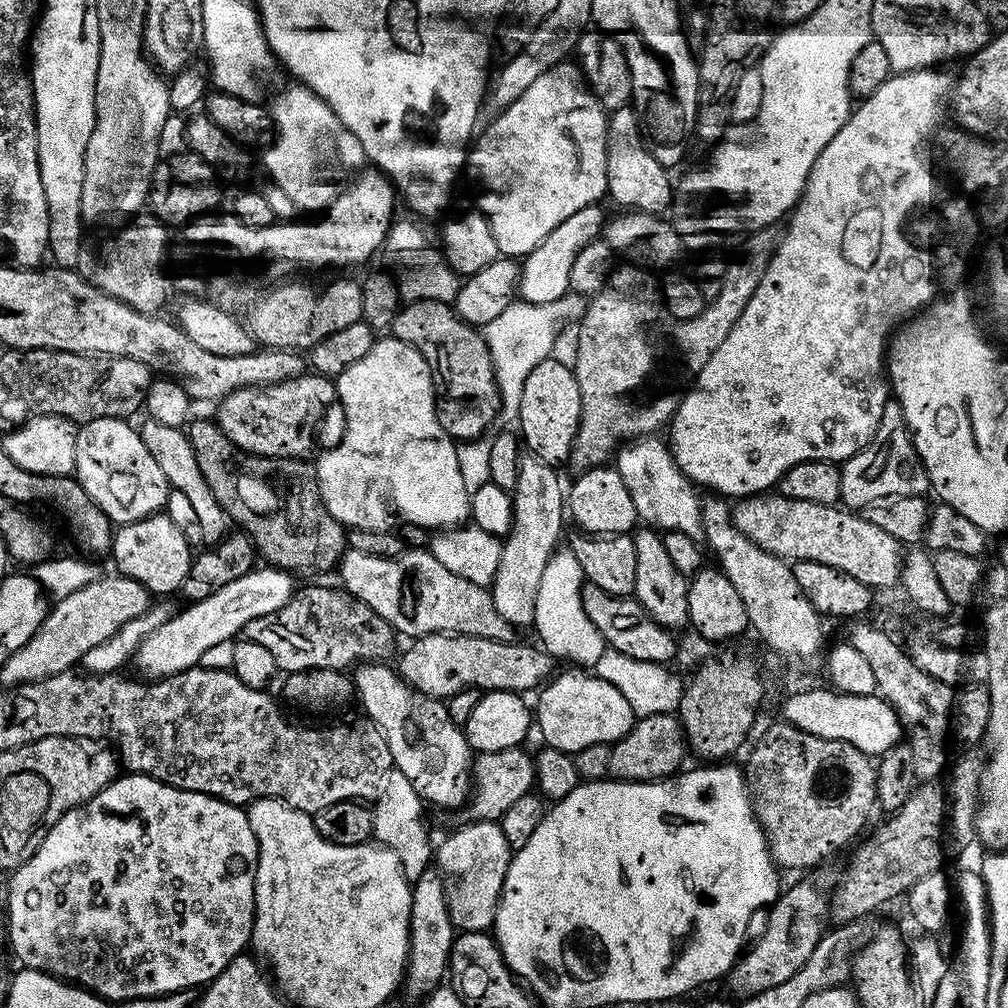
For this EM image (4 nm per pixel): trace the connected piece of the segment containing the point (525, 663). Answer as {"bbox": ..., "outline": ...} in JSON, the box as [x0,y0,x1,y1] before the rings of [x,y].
{"bbox":[398,632,554,698],"outline":[[[450,632],[417,636],[400,656],[398,675],[417,692],[437,698],[451,698],[463,688],[528,694],[531,688],[539,689],[553,675],[554,660],[540,646],[531,648],[528,644],[516,643],[477,636],[457,636]]]}

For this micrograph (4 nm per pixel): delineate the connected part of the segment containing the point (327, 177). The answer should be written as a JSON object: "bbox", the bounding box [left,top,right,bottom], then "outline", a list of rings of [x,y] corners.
{"bbox":[263,82,365,214],"outline":[[[292,82],[289,88],[282,89],[270,103],[270,111],[274,135],[263,152],[271,183],[278,185],[301,213],[316,214],[327,209],[341,185],[365,163],[362,142],[305,84]]]}

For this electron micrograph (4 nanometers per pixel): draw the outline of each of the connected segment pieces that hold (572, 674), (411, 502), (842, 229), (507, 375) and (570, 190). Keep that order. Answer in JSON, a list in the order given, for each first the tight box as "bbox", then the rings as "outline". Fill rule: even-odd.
[{"bbox":[534,666,634,754],"outline":[[[575,666],[569,667],[568,670],[569,672],[557,671],[539,689],[540,697],[536,700],[536,708],[534,704],[534,724],[537,729],[540,727],[540,732],[544,735],[543,743],[547,747],[556,748],[559,752],[569,754],[574,754],[586,746],[595,744],[609,746],[615,744],[632,729],[634,723],[634,715],[629,702],[626,702],[626,698],[610,682],[604,681],[603,678],[596,676],[591,671],[581,670]]]},{"bbox":[314,335,472,532],"outline":[[[385,335],[385,340],[377,339],[373,343],[372,349],[354,366],[350,366],[342,375],[335,377],[336,399],[339,407],[344,407],[344,433],[340,436],[340,441],[333,446],[329,452],[324,452],[320,456],[320,461],[314,464],[314,475],[316,477],[316,489],[320,491],[320,500],[338,523],[345,529],[361,528],[364,532],[384,532],[387,528],[392,528],[396,523],[417,524],[420,528],[432,528],[431,530],[447,530],[453,526],[460,526],[469,519],[472,502],[470,495],[466,492],[465,483],[462,482],[462,473],[458,466],[457,441],[442,430],[442,422],[438,422],[436,413],[436,388],[432,385],[432,375],[430,366],[414,346],[406,342],[397,340],[395,336]]]},{"bbox":[670,67,978,498],"outline":[[[939,67],[918,68],[913,72],[897,72],[889,76],[886,82],[882,82],[882,86],[878,86],[878,90],[874,90],[874,94],[863,97],[848,113],[848,120],[842,126],[842,130],[838,130],[838,134],[834,134],[834,138],[830,138],[830,142],[826,142],[826,146],[822,150],[822,154],[818,154],[818,158],[814,162],[814,166],[810,170],[810,174],[804,183],[804,189],[800,195],[800,200],[796,203],[796,207],[792,209],[787,217],[786,223],[783,225],[782,231],[779,233],[776,249],[770,258],[770,266],[766,266],[766,274],[762,274],[762,282],[758,282],[758,290],[754,290],[754,294],[750,298],[750,302],[746,302],[746,310],[742,310],[742,314],[734,322],[734,326],[730,330],[730,334],[726,334],[726,338],[722,338],[722,346],[718,346],[718,350],[714,350],[710,354],[710,358],[705,360],[702,370],[695,373],[694,379],[691,381],[692,389],[683,397],[679,397],[676,405],[676,413],[670,421],[670,429],[672,428],[672,440],[670,439],[670,449],[672,456],[684,472],[692,484],[701,486],[705,484],[708,488],[717,488],[719,495],[724,498],[743,498],[753,494],[764,494],[769,491],[771,486],[779,485],[782,474],[786,474],[786,470],[790,470],[790,466],[798,466],[798,462],[806,462],[807,460],[830,460],[833,462],[843,462],[850,459],[854,454],[858,454],[858,450],[862,450],[870,442],[870,438],[874,438],[874,430],[878,430],[878,418],[882,418],[882,410],[886,406],[886,402],[890,399],[890,384],[886,379],[886,341],[891,337],[894,329],[901,322],[909,319],[910,314],[915,314],[928,307],[933,300],[937,299],[936,283],[948,283],[948,286],[955,285],[956,280],[964,272],[964,259],[968,256],[968,239],[975,234],[978,229],[978,220],[974,215],[974,208],[971,203],[963,195],[955,196],[952,192],[947,192],[942,185],[936,181],[936,176],[932,173],[932,164],[924,157],[924,146],[929,144],[930,135],[937,131],[938,125],[941,123],[940,115],[943,114],[944,108],[946,112],[946,101],[950,96],[950,89],[953,87],[954,80],[950,75],[940,72]]]},{"bbox":[481,291,587,421],"outline":[[[568,291],[562,298],[540,304],[513,301],[493,321],[482,326],[481,336],[490,350],[494,366],[495,382],[499,390],[499,419],[515,421],[520,415],[523,387],[526,377],[538,365],[553,355],[556,334],[560,333],[566,322],[577,323],[584,316],[587,297],[578,292]]]},{"bbox":[466,62,608,258],"outline":[[[561,62],[535,79],[522,96],[496,118],[481,136],[479,133],[475,137],[468,153],[466,172],[476,179],[474,204],[490,222],[500,256],[523,258],[542,243],[554,226],[566,222],[570,214],[605,199],[608,191],[608,116],[589,92],[579,67],[572,62]]]}]

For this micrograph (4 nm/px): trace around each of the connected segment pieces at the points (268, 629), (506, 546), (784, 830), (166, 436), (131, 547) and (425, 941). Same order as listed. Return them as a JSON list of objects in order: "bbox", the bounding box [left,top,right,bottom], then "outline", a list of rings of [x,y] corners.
[{"bbox":[242,588,394,673],"outline":[[[304,588],[295,593],[291,600],[274,614],[266,614],[262,618],[254,618],[254,622],[246,622],[242,633],[243,639],[258,642],[274,658],[277,669],[281,673],[309,672],[312,668],[335,668],[348,670],[361,662],[380,662],[392,648],[394,629],[382,617],[370,610],[357,596],[336,588]]]},{"bbox":[490,454,566,629],"outline":[[[524,454],[519,457],[518,480],[512,489],[512,528],[503,537],[500,561],[490,591],[494,610],[517,629],[529,627],[535,618],[535,598],[548,559],[561,543],[560,531],[566,524],[566,492],[560,489],[560,476],[555,467],[538,457]]]},{"bbox":[742,723,877,869],"outline":[[[779,723],[770,725],[761,734],[760,741],[748,756],[748,765],[743,765],[742,771],[752,801],[752,813],[764,832],[764,841],[768,844],[773,861],[781,869],[812,868],[865,831],[864,823],[872,808],[877,807],[876,769],[870,757],[850,746],[850,742],[818,738],[798,730],[790,723]]]},{"bbox":[138,418,230,546],"outline":[[[148,418],[144,425],[139,425],[138,431],[146,450],[150,450],[150,455],[154,457],[154,462],[158,462],[162,474],[166,474],[169,489],[177,488],[186,494],[187,500],[196,511],[198,526],[200,527],[200,540],[205,545],[211,546],[224,539],[230,531],[230,521],[223,508],[214,498],[214,490],[206,486],[206,478],[202,478],[202,470],[198,470],[198,458],[194,458],[194,450],[188,441],[187,431],[166,426],[162,422]]]},{"bbox":[110,514,194,593],"outline":[[[167,514],[147,516],[138,522],[121,524],[112,538],[110,560],[116,563],[115,571],[128,576],[147,588],[149,593],[173,592],[182,586],[194,559],[194,548],[182,530],[174,526]]]},{"bbox":[406,867,454,997],"outline":[[[428,867],[419,878],[411,881],[410,934],[408,935],[408,967],[406,988],[412,996],[427,997],[445,979],[448,955],[452,949],[454,929],[450,922],[450,912],[446,906],[444,877],[435,867]]]}]

